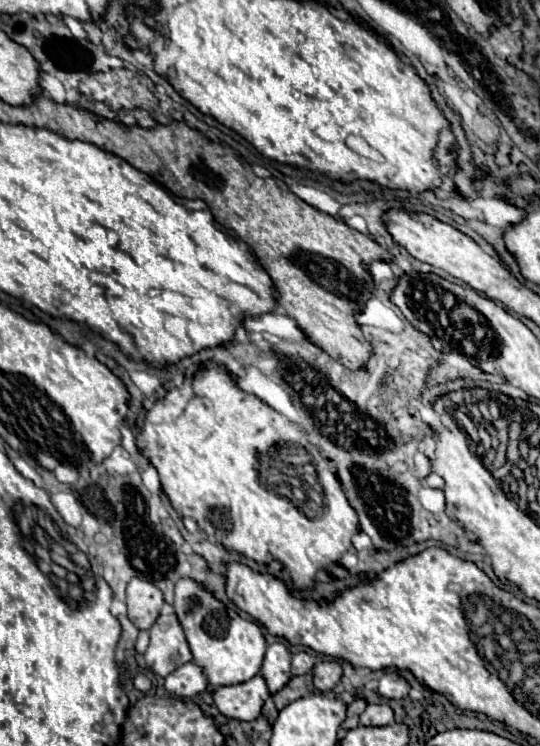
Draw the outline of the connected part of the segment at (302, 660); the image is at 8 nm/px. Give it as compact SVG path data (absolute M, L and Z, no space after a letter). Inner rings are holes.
M298 652L298 654L294 654L294 656L292 656L292 668L290 668L292 676L310 672L312 666L314 666L314 662L316 662L316 660L314 660L310 654L306 654L306 652Z

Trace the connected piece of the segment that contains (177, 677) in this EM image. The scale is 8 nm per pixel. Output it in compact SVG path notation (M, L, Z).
M188 662L176 668L172 674L166 676L166 684L164 684L164 688L170 694L180 698L192 698L204 692L206 686L208 686L208 680L202 674L202 668L198 668L194 662Z

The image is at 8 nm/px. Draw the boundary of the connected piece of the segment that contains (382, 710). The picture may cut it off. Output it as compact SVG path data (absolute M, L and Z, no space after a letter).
M388 704L368 706L360 714L360 724L364 724L364 726L388 726L388 724L394 724L394 712L392 712L392 708Z

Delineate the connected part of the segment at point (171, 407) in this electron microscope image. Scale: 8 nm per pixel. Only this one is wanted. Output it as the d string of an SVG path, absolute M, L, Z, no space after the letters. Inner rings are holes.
M210 366L196 372L192 382L184 380L180 388L168 388L166 398L146 412L146 422L136 444L158 470L162 490L180 516L194 518L200 530L226 550L244 554L258 564L278 560L290 570L294 588L298 590L314 588L316 574L338 564L344 552L352 550L352 536L360 530L358 516L348 504L338 478L328 470L326 460L304 440L300 430L290 424L286 416L260 402L254 394L240 390L230 376ZM308 466L312 466L316 474L316 480L310 484L306 474Z

